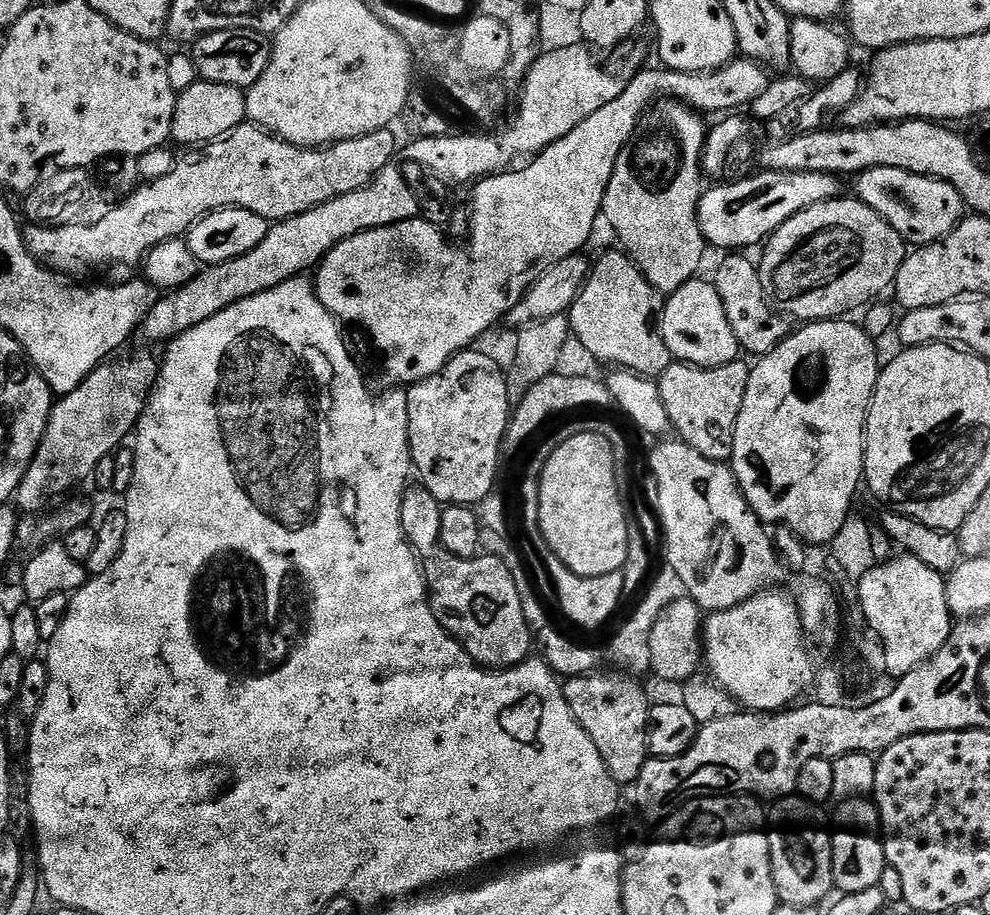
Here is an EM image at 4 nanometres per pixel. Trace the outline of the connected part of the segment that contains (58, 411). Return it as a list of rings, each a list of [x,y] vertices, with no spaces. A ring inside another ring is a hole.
[[[136,352],[125,360],[115,360],[101,364],[81,382],[78,390],[59,397],[53,403],[52,413],[48,416],[48,425],[36,448],[34,458],[22,482],[16,487],[14,500],[21,513],[36,512],[39,508],[46,507],[55,496],[62,495],[67,488],[82,483],[87,476],[89,479],[95,473],[98,462],[113,455],[127,441],[124,439],[127,436],[129,439],[133,435],[136,425],[140,422],[140,415],[144,412],[144,406],[148,402],[148,395],[152,393],[152,388],[156,384],[161,361],[157,358],[155,360],[148,352]]]

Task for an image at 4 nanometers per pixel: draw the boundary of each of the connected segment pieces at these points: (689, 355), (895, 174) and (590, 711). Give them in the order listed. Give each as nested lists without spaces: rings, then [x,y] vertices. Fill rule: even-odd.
[[[700,279],[686,282],[663,301],[660,333],[664,335],[666,350],[673,361],[693,364],[695,368],[726,366],[741,355],[742,349],[738,338],[734,338],[734,330],[726,318],[715,283],[708,281],[707,284]]]
[[[872,168],[869,172],[861,172],[855,177],[855,195],[870,210],[874,210],[904,239],[905,245],[923,246],[948,236],[957,224],[966,216],[966,205],[950,186],[941,180],[929,176],[910,174],[906,170],[893,168]]]
[[[574,676],[563,681],[564,697],[576,721],[590,734],[590,742],[598,746],[602,762],[621,786],[635,785],[642,766],[649,760],[648,710],[650,699],[644,688],[628,676]]]

